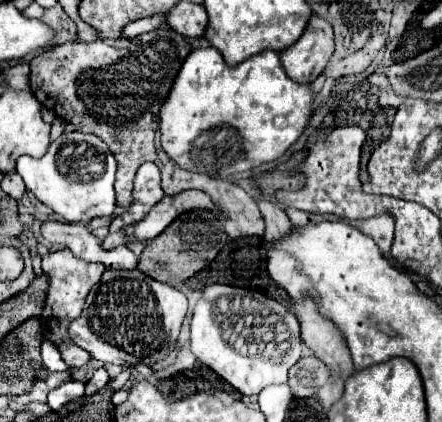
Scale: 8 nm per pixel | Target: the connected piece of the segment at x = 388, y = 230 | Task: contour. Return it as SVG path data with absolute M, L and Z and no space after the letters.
M391 216L357 220L357 222L353 222L353 226L359 232L369 234L383 254L389 254L389 248L391 248L391 242L393 242L393 220L391 220Z

